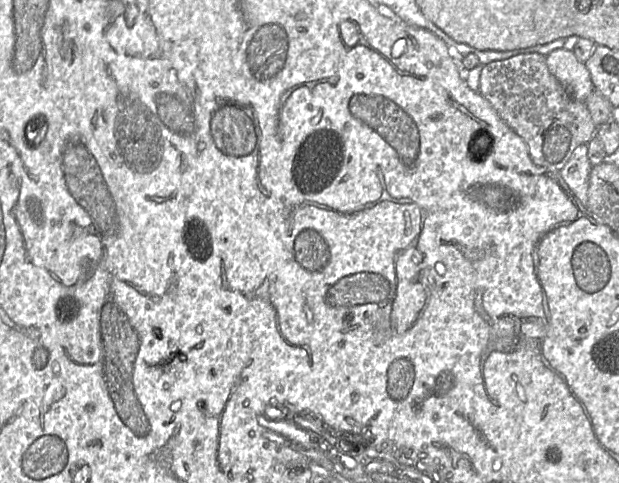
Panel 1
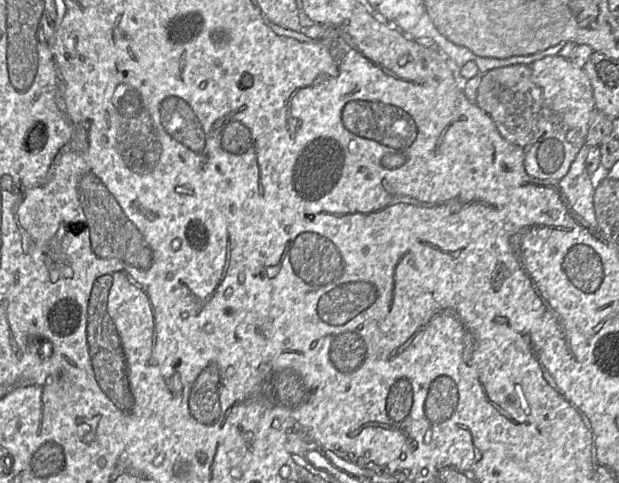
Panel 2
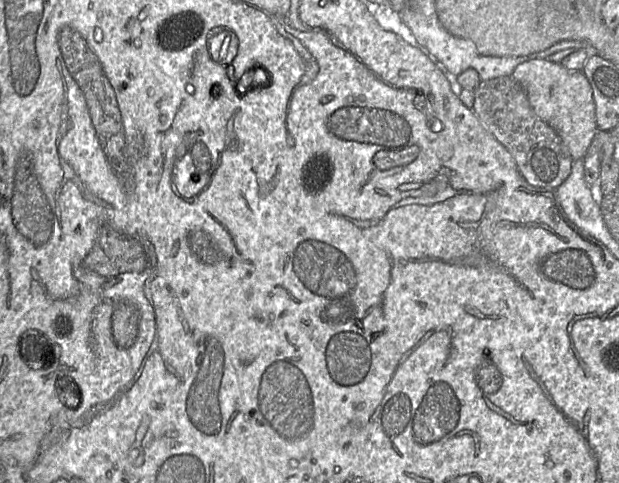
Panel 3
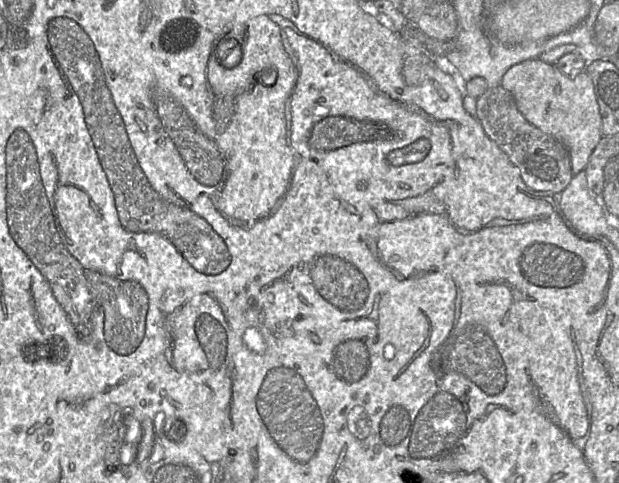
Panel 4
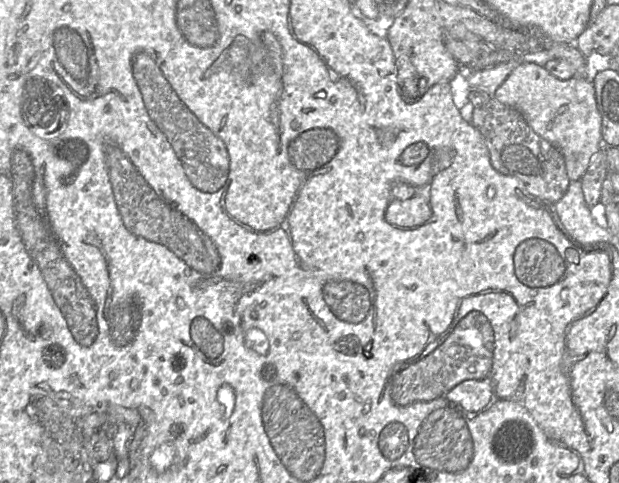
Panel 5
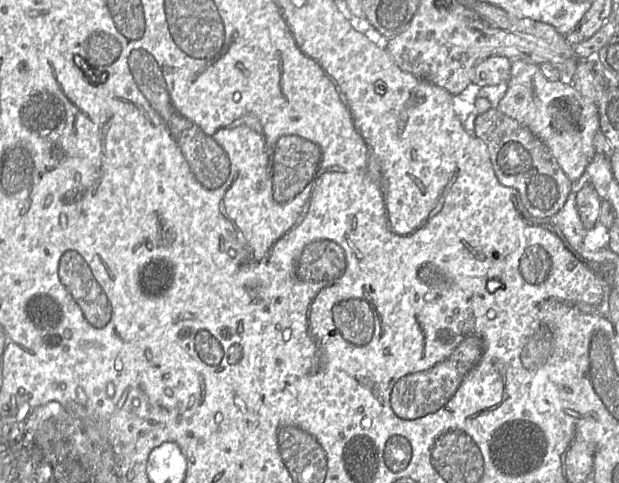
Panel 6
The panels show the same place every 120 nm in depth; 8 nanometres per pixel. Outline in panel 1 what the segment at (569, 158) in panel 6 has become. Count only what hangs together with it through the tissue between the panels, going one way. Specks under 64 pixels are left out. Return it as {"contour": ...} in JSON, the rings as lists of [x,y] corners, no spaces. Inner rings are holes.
{"contour":[[[564,48],[552,51],[546,56],[550,73],[562,85],[569,97],[576,101],[586,102],[594,91],[590,72],[585,64],[574,55],[573,50]]]}

